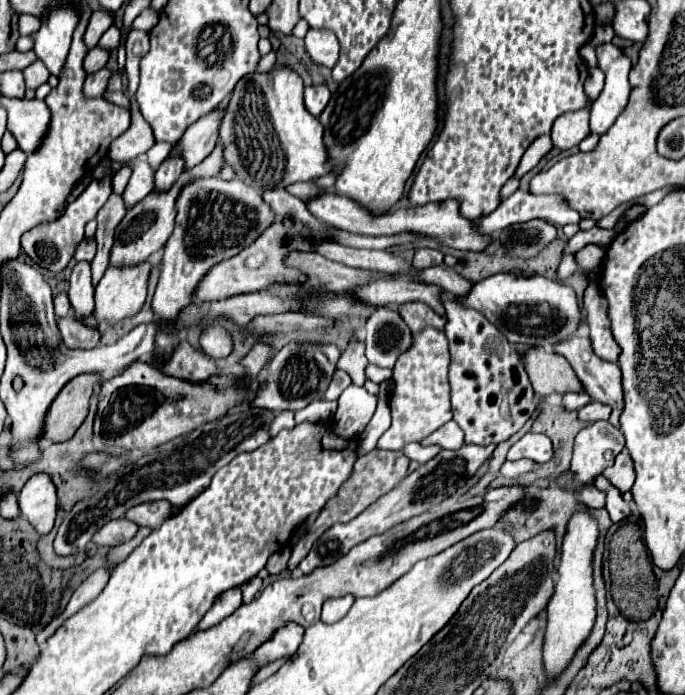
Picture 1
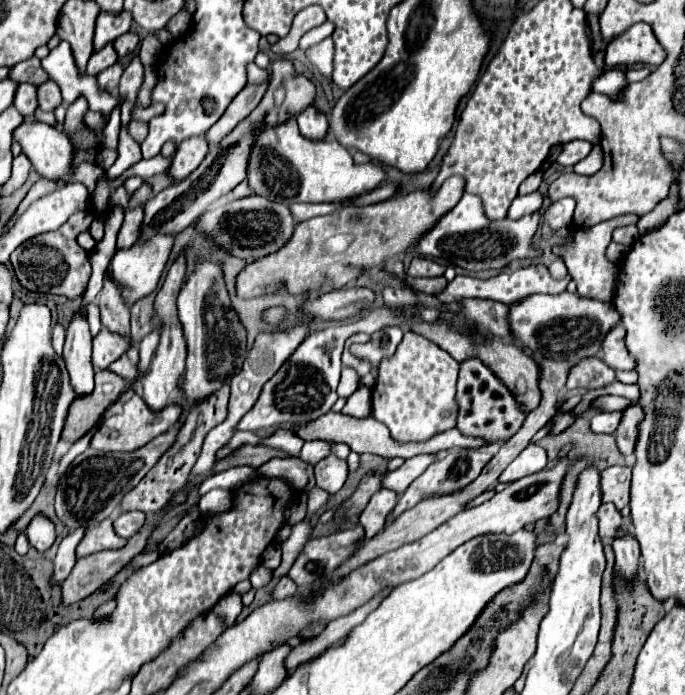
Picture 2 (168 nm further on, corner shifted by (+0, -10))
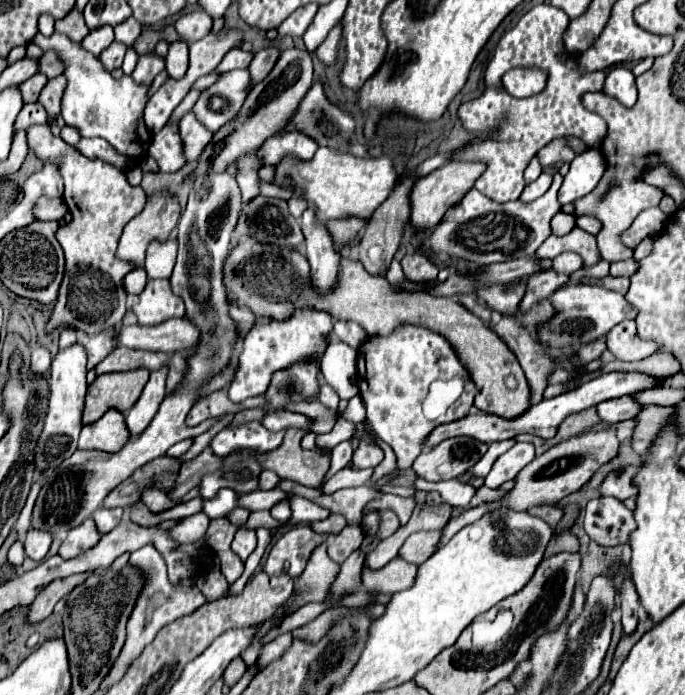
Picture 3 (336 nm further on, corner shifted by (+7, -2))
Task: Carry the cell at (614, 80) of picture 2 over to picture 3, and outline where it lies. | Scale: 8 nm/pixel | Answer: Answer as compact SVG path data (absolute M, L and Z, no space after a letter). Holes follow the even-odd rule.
M616 66L606 74L604 92L616 100L620 100L624 106L634 106L638 100L636 94L636 78L632 70L624 66Z

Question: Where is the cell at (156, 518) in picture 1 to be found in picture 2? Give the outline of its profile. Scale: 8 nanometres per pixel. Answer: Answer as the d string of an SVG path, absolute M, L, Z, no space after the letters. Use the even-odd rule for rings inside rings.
M123 512L113 522L115 532L121 538L131 538L133 534L137 534L141 530L143 524L145 524L145 514L143 512Z

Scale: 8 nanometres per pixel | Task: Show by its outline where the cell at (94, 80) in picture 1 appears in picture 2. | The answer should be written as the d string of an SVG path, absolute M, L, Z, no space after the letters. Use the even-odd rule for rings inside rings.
M119 64L109 66L105 72L101 72L97 76L99 88L103 88L105 92L115 92L117 90L117 84L119 84L119 78L121 78L121 72L123 72L123 68Z

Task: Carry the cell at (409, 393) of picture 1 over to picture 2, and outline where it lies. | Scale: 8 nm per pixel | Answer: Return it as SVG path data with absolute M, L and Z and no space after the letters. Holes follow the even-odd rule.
M405 330L397 352L389 360L381 360L373 388L373 416L391 430L391 438L397 442L425 442L435 434L453 428L457 416L457 372L459 364L449 352L443 352L435 342L421 334ZM415 416L419 418L415 420Z

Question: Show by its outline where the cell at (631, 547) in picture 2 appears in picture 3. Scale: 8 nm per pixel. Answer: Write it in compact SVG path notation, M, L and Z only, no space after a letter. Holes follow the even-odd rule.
M630 576L624 580L622 584L622 628L624 628L624 634L632 634L638 626L638 594L632 586L632 580Z

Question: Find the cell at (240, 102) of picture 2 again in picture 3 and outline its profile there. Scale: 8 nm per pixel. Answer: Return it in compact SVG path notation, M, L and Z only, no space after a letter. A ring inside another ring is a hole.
M272 46L254 54L254 60L252 60L250 68L248 68L250 74L252 74L254 84L262 82L270 74L270 70L274 68L278 56L280 56L280 48L272 48Z

